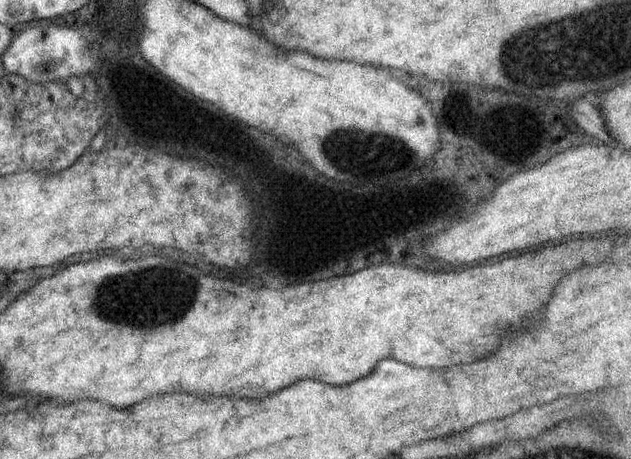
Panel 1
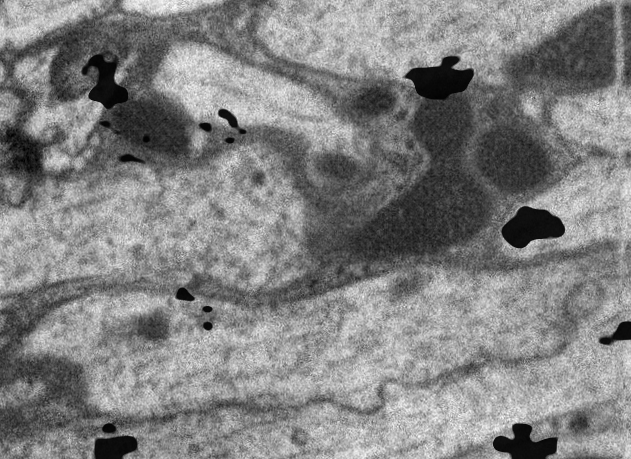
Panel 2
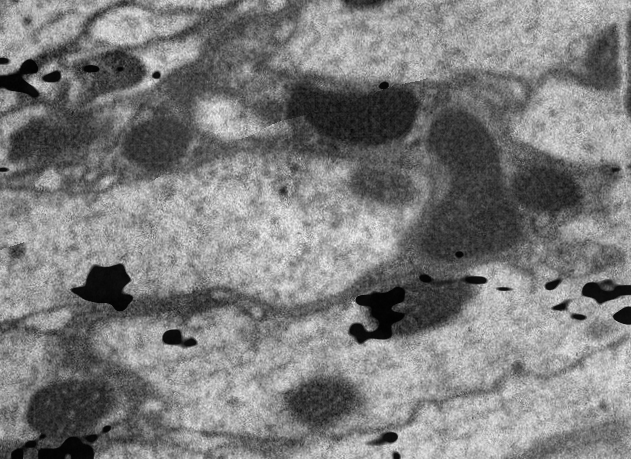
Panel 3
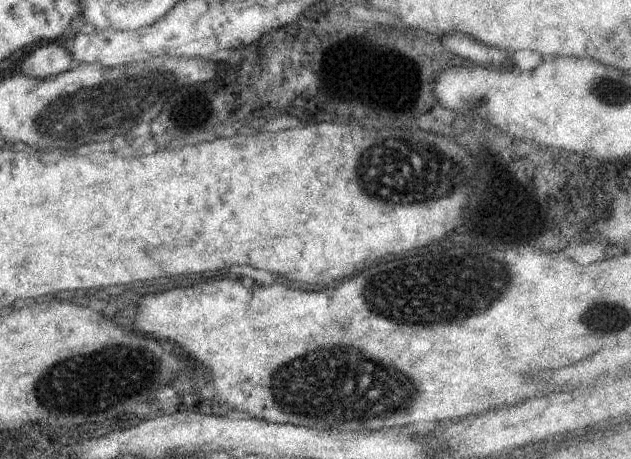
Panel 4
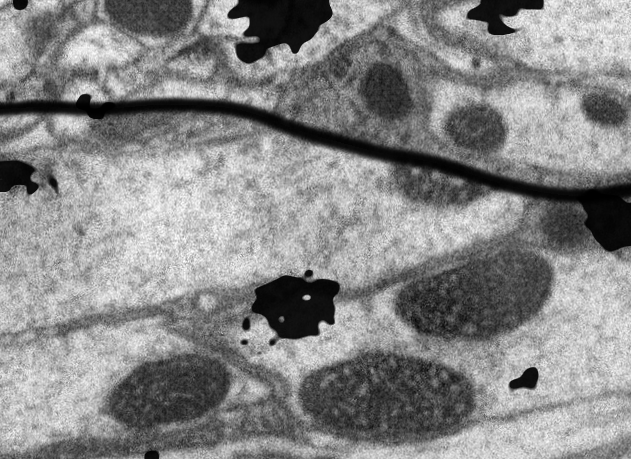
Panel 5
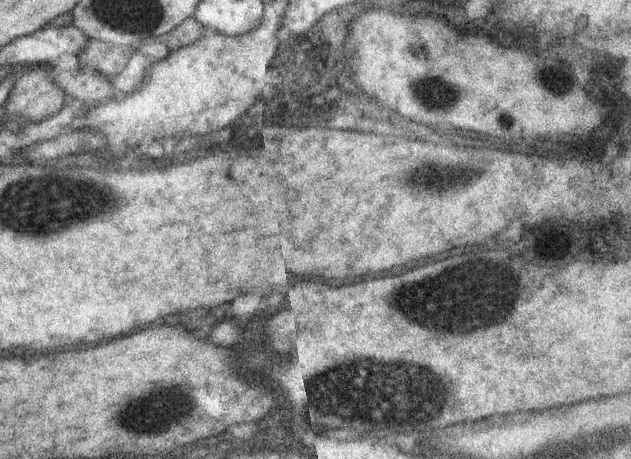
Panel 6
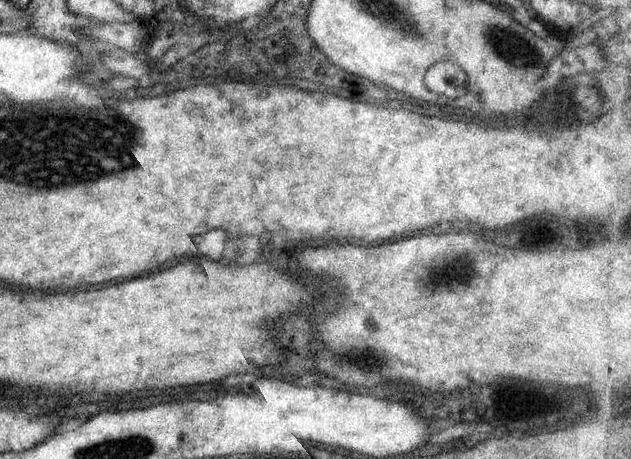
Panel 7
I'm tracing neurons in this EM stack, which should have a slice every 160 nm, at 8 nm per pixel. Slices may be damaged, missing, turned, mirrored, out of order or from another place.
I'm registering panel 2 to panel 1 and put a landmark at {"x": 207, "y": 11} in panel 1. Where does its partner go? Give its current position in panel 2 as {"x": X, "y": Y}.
{"x": 184, "y": 38}

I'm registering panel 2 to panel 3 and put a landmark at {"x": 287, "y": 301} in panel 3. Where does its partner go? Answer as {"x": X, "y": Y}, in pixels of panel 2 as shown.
{"x": 280, "y": 283}

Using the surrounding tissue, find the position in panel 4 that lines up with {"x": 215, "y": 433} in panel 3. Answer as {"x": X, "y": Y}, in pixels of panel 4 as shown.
{"x": 218, "y": 413}

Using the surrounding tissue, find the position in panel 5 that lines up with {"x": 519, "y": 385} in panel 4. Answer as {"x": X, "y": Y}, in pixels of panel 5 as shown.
{"x": 552, "y": 392}

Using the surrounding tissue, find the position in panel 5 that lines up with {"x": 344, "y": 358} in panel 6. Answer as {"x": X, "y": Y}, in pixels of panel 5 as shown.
{"x": 370, "y": 361}

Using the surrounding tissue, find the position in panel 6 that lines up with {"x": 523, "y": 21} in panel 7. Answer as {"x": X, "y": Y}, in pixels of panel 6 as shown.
{"x": 534, "y": 42}

